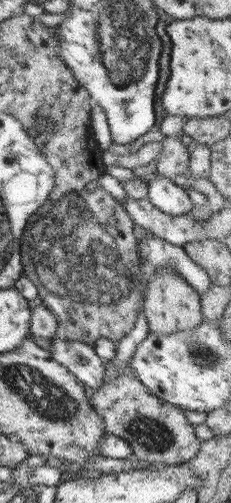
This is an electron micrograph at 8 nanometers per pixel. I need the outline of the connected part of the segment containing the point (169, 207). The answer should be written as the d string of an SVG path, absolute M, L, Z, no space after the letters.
M155 173L145 183L147 200L163 214L176 218L181 214L188 214L191 210L191 200L185 189L175 185L165 176Z

